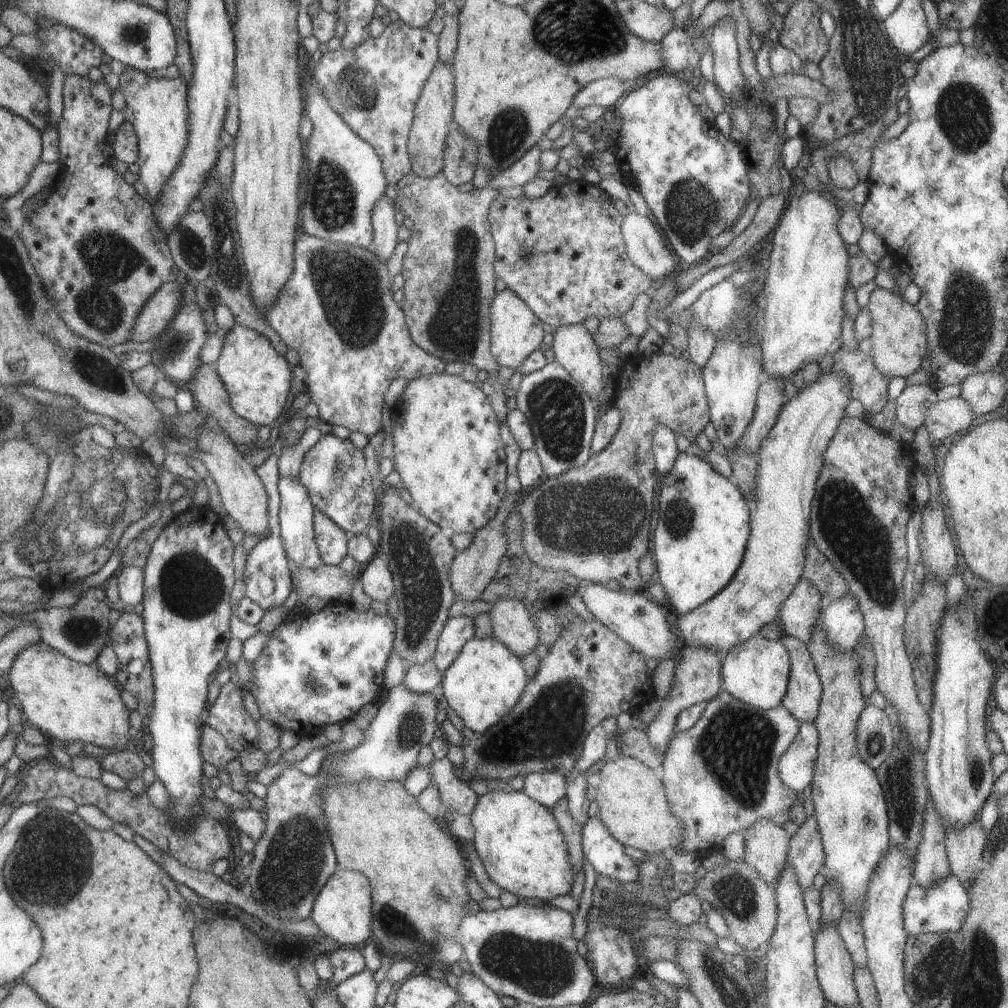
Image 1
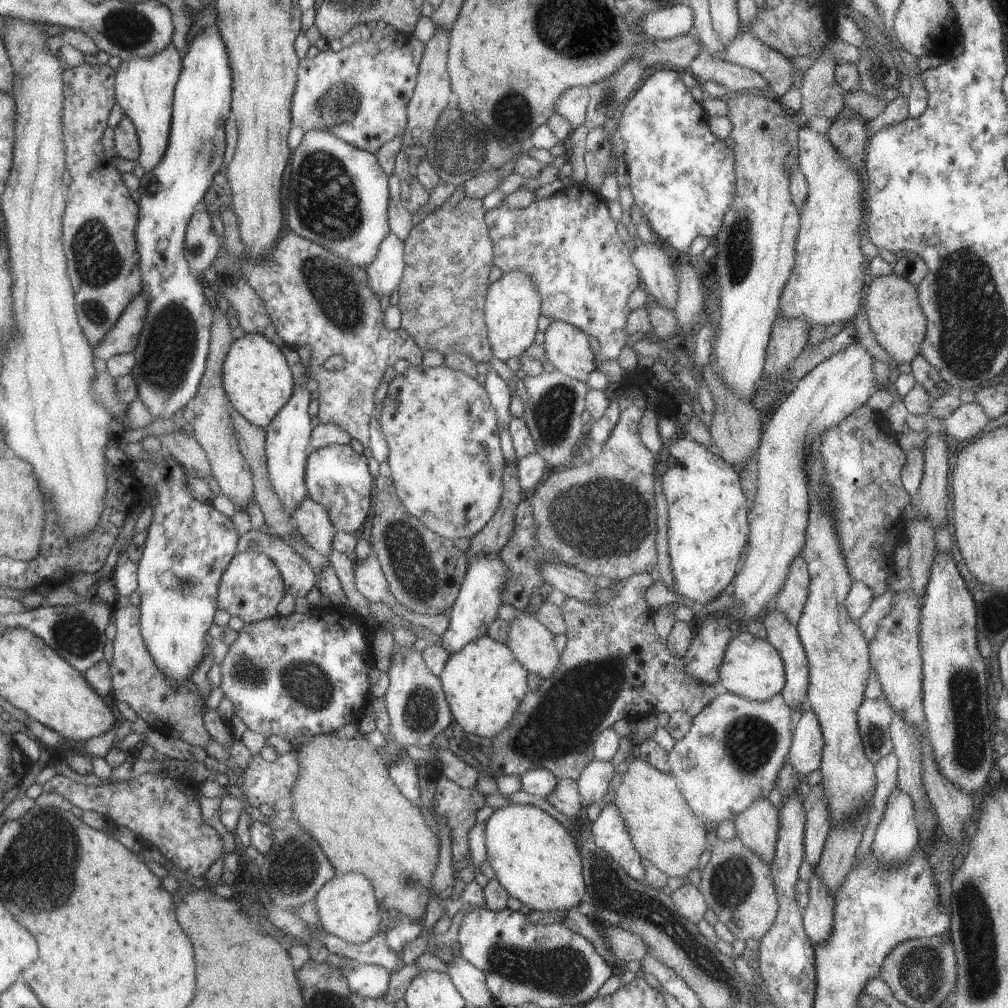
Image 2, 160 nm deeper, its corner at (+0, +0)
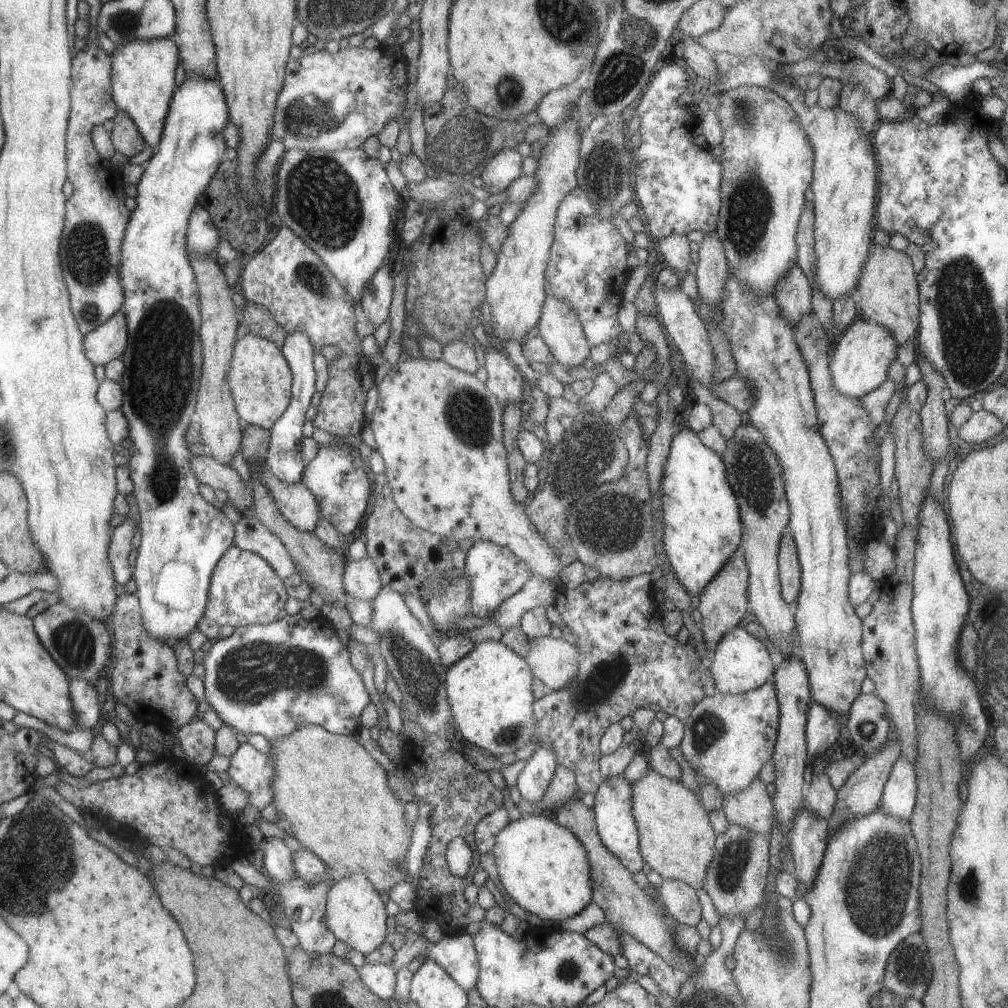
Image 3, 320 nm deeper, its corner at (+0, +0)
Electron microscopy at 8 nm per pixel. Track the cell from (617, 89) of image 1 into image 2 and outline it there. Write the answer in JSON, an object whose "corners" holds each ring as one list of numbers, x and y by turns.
{"corners":[[587,86,569,87,558,94,554,104,553,113,559,114,561,118,567,120,570,132,583,124,588,103]]}

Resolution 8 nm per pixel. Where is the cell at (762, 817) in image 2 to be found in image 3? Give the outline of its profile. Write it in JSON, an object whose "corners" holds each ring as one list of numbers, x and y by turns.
{"corners":[[757,776,743,790,722,794,724,818,731,824,763,833,769,838,771,818,774,816,772,797,765,791,765,783]]}

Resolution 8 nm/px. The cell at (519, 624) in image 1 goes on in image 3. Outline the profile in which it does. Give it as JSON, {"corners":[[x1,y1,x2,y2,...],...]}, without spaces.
{"corners":[[551,636,531,639,529,641,528,653,524,656,532,676,541,680,551,691,558,691,560,688,569,685,576,677,578,671,578,650,565,639,554,639]]}

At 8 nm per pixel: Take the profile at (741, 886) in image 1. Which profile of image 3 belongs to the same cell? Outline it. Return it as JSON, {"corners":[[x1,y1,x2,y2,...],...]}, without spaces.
{"corners":[[729,824,714,840,714,853,703,877,702,888,708,894,717,916,743,915,744,919,763,900,765,876,769,868,768,836]]}

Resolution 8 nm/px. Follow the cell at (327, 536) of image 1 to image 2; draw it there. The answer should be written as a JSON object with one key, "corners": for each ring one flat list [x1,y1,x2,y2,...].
{"corners":[[307,496,296,504,290,516,301,538,312,549,326,557,333,551,330,544,335,528,318,502]]}

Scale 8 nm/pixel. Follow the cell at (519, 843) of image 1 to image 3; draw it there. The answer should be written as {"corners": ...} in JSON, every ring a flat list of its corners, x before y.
{"corners":[[533,812,506,823,495,837,492,852,503,889,529,916,558,922,579,914,592,902,586,850,574,834,553,820,550,813]]}

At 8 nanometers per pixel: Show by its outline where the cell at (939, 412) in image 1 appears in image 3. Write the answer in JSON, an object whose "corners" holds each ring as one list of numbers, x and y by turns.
{"corners":[[985,409,972,412,967,421,958,429,954,429,955,434,969,444,981,444,995,434,999,434,1001,430,1003,424,999,422,999,418]]}

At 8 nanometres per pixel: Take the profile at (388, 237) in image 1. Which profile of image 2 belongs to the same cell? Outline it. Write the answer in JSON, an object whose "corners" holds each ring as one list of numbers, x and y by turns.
{"corners":[[387,233,380,242,374,261,364,268,367,286,378,300,398,290,404,269,403,247,403,241,394,233]]}

